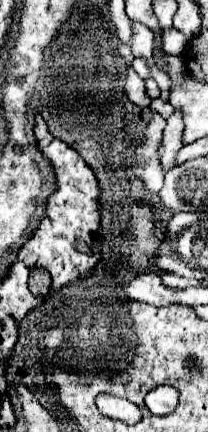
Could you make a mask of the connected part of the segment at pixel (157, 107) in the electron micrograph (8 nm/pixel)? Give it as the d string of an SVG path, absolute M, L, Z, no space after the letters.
M154 99L152 105L150 105L150 109L154 113L158 113L158 115L164 115L164 119L168 119L174 113L174 107L168 101L162 101L162 99Z

